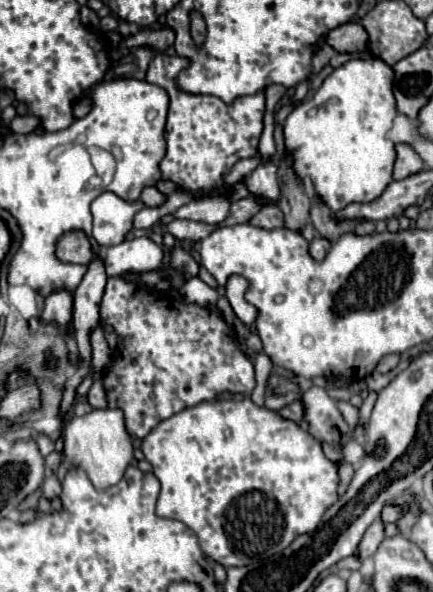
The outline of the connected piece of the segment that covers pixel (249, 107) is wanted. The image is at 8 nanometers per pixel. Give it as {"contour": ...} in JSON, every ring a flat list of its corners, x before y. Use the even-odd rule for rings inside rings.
{"contour":[[156,54,146,72,146,82,162,86,170,96,166,122,168,148,164,160,160,162,160,170,162,178,174,180,182,190,208,192,220,186,222,174,226,174,240,158,256,156,260,134,264,128,264,92,258,92,254,96,242,96,232,104,224,104,216,96,186,94,176,86,176,76,186,66,186,58]]}

